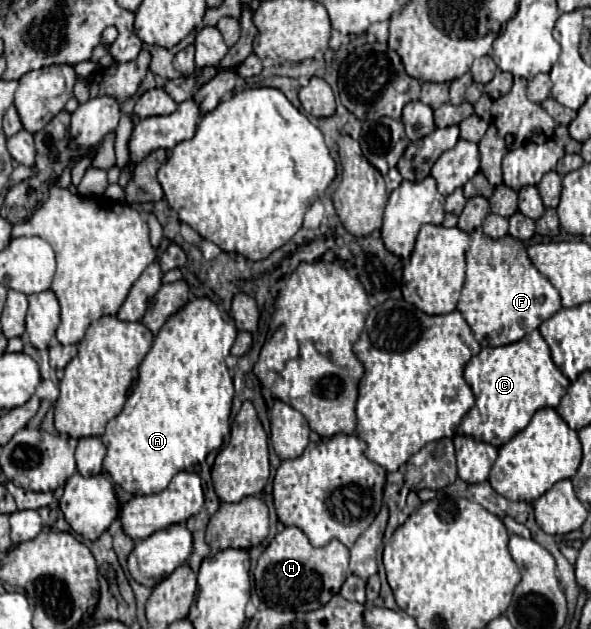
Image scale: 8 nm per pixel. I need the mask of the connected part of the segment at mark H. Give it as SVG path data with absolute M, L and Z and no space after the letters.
M285 527L275 535L257 561L255 591L263 605L271 609L313 611L339 593L347 575L347 563L349 549L341 541L333 539L325 547L313 547L301 529Z

